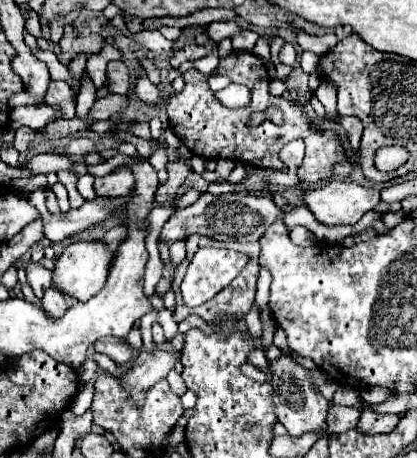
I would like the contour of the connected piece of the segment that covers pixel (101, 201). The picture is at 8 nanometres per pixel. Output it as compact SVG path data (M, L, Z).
M38 189L28 195L28 201L40 209L40 215L44 219L44 235L50 241L62 241L70 235L76 235L96 223L102 223L112 213L122 211L128 205L128 197L96 197L92 201L86 201L78 209L70 209L68 213L56 213L50 215L44 205L44 191Z

